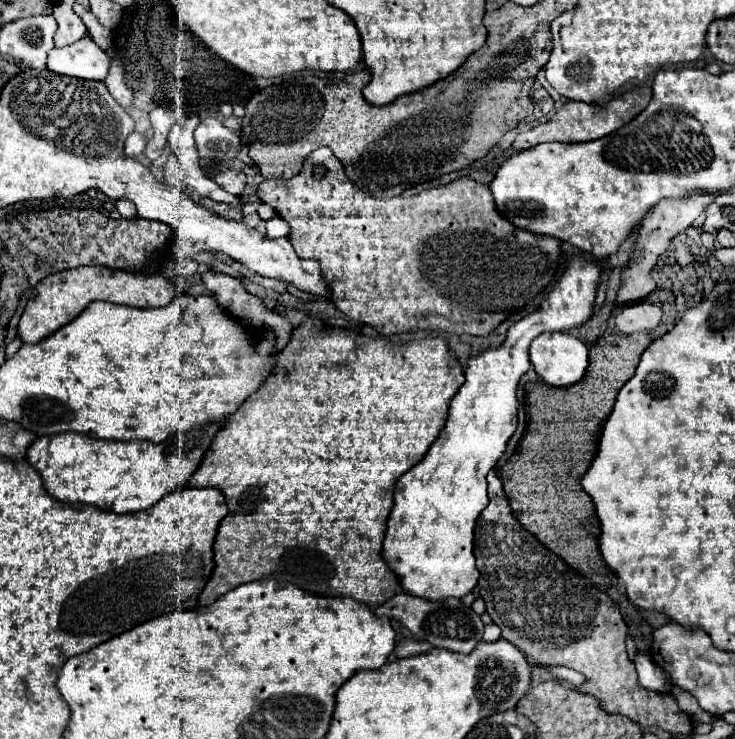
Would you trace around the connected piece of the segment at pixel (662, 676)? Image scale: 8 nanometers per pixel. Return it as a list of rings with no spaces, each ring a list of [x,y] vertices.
[[[638,653],[634,657],[634,665],[636,665],[636,671],[638,671],[640,685],[644,685],[646,689],[652,689],[652,691],[670,693],[670,689],[672,689],[670,677],[662,671],[662,667],[652,663],[652,659],[646,653]]]

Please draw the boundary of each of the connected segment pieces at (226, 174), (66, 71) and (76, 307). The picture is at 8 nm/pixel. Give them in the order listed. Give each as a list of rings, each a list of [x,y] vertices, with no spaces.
[[[224,169],[220,171],[214,181],[228,193],[236,195],[236,197],[242,197],[244,195],[244,189],[246,189],[246,175],[244,173],[236,173],[232,169]]]
[[[84,37],[62,49],[52,49],[48,53],[50,71],[78,79],[104,81],[108,73],[108,63],[110,57],[90,37]]]
[[[76,267],[48,275],[36,285],[36,297],[28,299],[18,325],[18,335],[24,343],[38,343],[58,331],[62,325],[76,319],[92,301],[110,301],[130,307],[162,307],[176,297],[176,285],[162,275],[138,275],[126,271],[110,271],[108,267]]]

